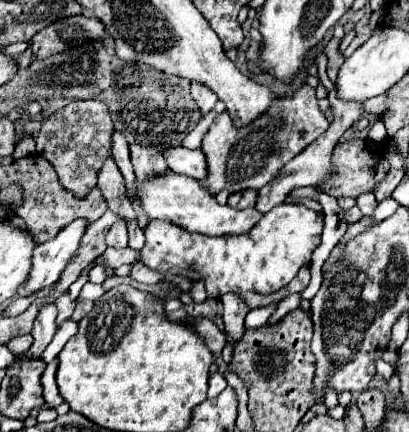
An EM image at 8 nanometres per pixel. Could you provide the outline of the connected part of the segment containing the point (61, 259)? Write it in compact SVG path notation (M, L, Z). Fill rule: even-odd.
M76 219L64 227L54 239L42 243L32 253L32 269L28 281L24 283L26 295L34 295L44 287L50 287L58 281L62 269L68 265L70 257L78 249L78 243L86 231L86 221Z

